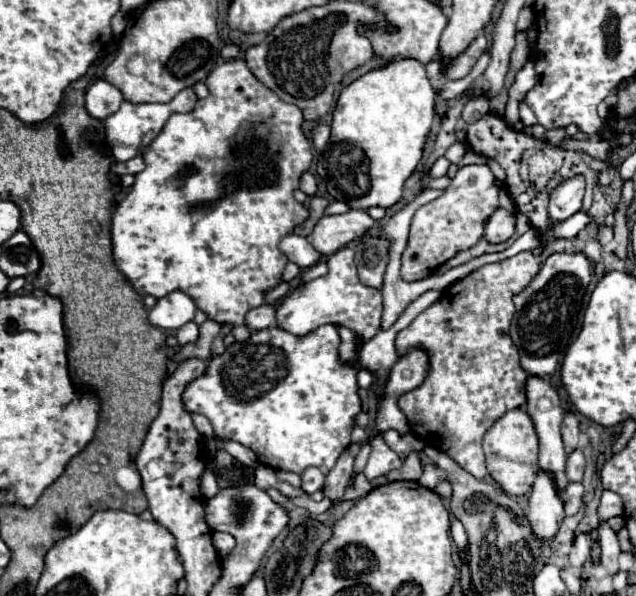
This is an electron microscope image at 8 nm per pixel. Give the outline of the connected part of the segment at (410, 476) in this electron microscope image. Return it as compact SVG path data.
M414 452L414 454L410 454L410 456L406 458L406 462L404 462L402 468L392 470L386 478L392 480L392 482L394 482L394 480L412 480L412 482L416 482L420 476L422 476L422 462L420 462L418 452Z

